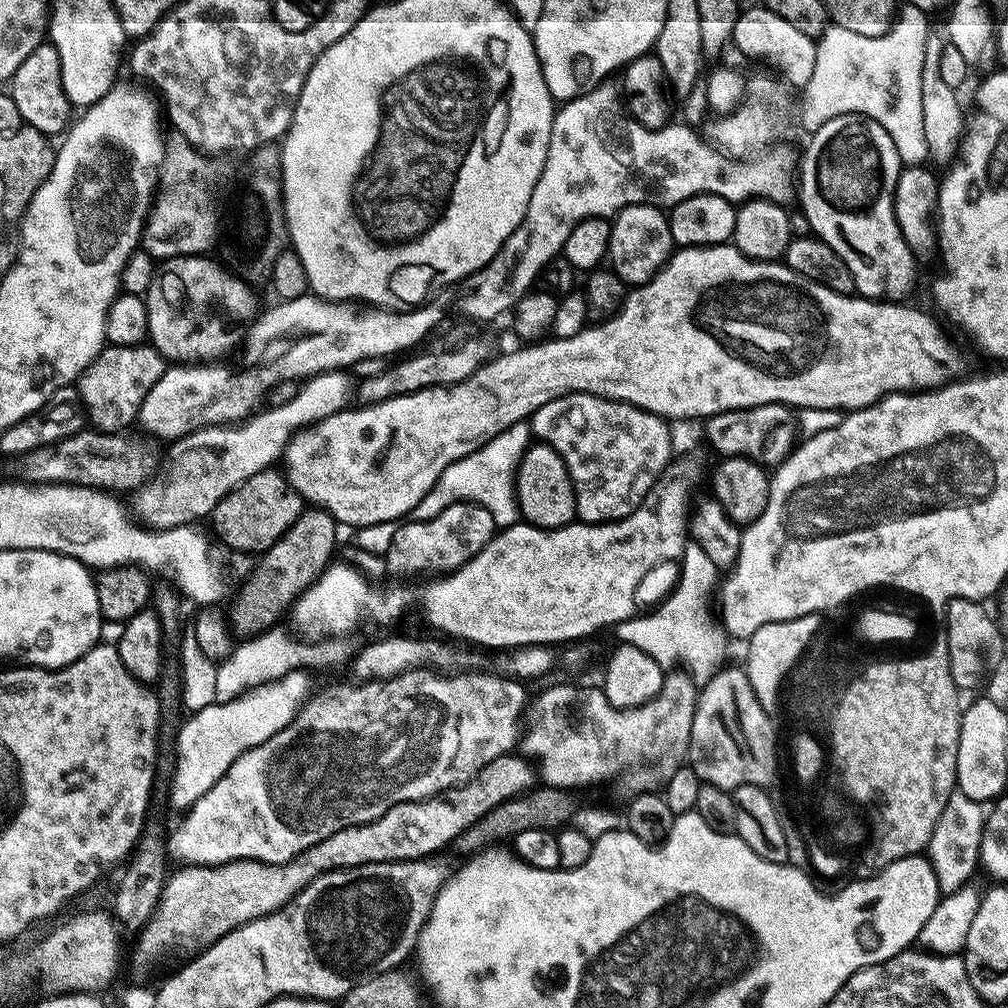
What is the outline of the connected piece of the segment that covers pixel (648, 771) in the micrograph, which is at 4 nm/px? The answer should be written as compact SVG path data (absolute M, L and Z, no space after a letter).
M684 670L669 671L656 697L633 708L614 706L599 687L579 688L576 684L552 684L533 700L531 697L518 748L529 761L534 762L539 779L541 776L544 779L541 781L550 788L592 788L595 784L608 784L613 780L628 798L639 796L641 792L659 793L666 782L674 778L676 771L685 767L697 699L698 685Z

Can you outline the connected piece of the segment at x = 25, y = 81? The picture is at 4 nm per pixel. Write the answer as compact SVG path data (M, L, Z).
M50 42L40 44L38 50L34 50L34 54L30 54L30 58L22 62L22 66L18 66L18 70L10 81L10 95L14 98L14 106L18 106L21 121L46 137L59 137L73 123L74 109L62 84L62 62L58 56L58 50Z

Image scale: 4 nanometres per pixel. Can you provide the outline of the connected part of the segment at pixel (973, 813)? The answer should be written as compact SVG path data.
M959 790L950 794L946 807L942 809L942 818L938 818L938 826L934 826L934 834L926 849L927 858L938 878L941 893L956 892L965 887L971 881L968 879L978 872L985 819L986 808L981 801L966 798L966 794Z

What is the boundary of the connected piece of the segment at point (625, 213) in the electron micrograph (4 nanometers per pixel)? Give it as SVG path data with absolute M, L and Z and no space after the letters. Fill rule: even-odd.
M654 204L626 206L611 221L607 263L625 285L639 286L656 275L674 251L667 215Z

